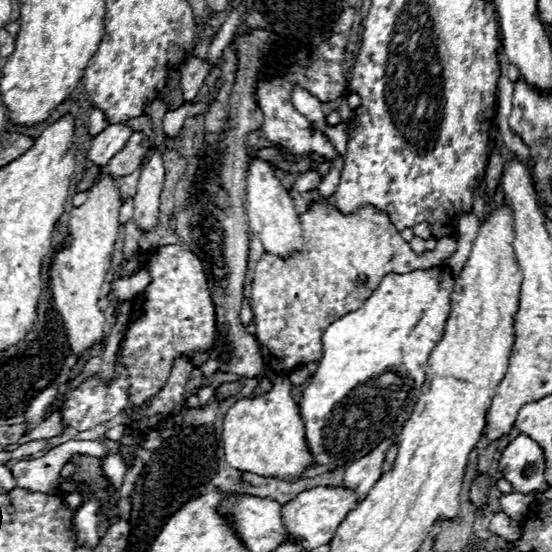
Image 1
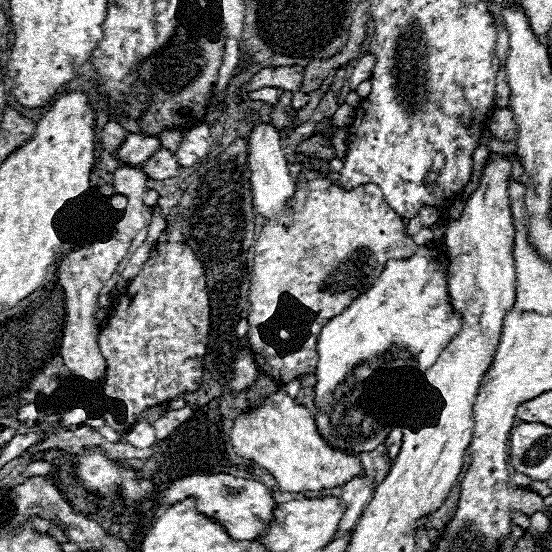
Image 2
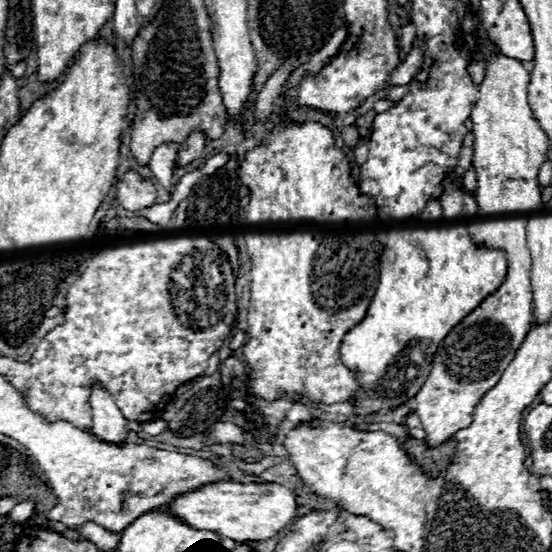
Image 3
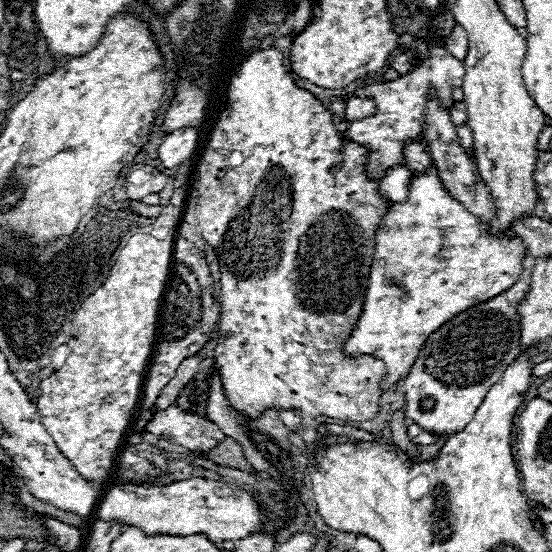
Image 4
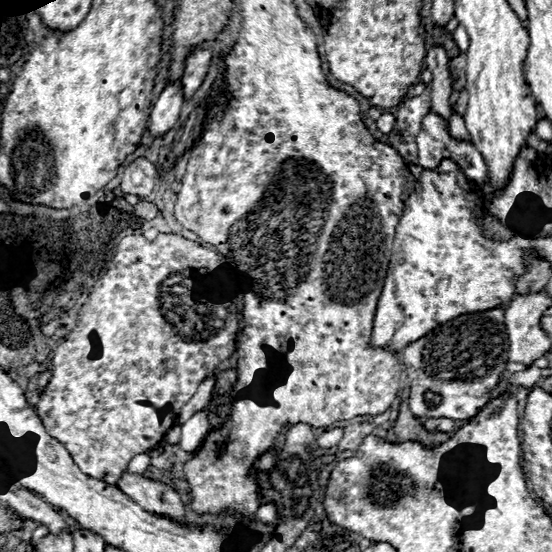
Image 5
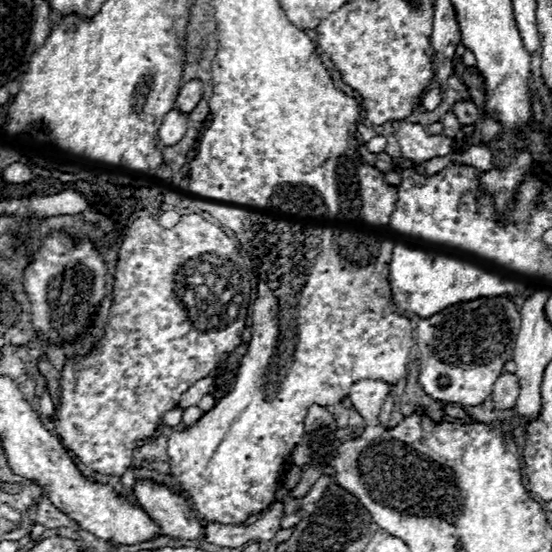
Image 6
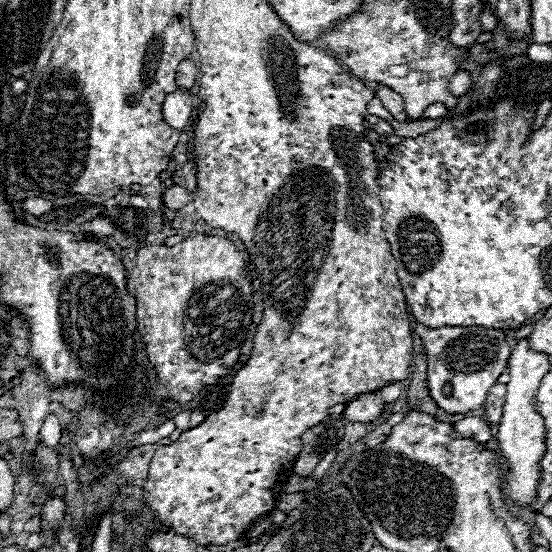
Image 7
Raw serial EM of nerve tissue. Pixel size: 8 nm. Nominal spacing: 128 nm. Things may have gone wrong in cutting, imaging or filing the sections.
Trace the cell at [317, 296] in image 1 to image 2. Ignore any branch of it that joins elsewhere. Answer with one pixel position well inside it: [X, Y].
[307, 274]

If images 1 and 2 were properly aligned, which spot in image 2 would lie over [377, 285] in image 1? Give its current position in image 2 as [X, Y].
[373, 276]

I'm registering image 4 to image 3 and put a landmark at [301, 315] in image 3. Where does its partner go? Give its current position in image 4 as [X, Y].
[277, 318]

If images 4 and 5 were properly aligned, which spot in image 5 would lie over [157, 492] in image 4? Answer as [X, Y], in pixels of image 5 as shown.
[171, 517]

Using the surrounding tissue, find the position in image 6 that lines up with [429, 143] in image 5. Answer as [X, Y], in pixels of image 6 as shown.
[422, 164]

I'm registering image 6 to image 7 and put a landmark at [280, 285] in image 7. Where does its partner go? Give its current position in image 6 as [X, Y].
[278, 268]

